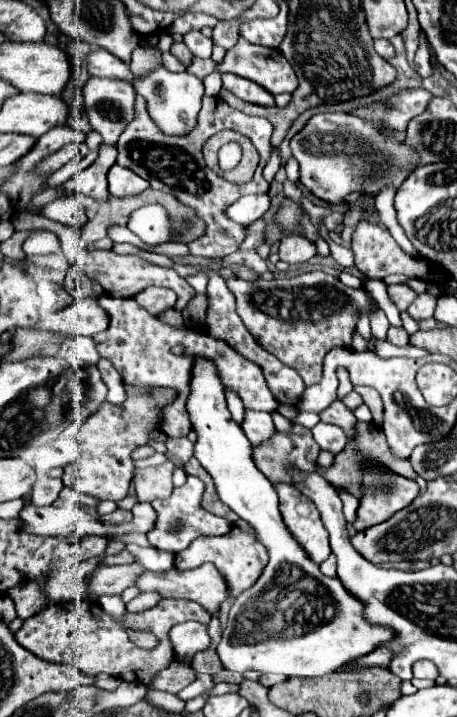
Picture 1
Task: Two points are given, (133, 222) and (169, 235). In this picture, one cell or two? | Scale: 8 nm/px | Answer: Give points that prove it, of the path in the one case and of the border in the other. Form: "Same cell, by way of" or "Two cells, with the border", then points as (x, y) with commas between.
Same cell, by way of (157, 223)

